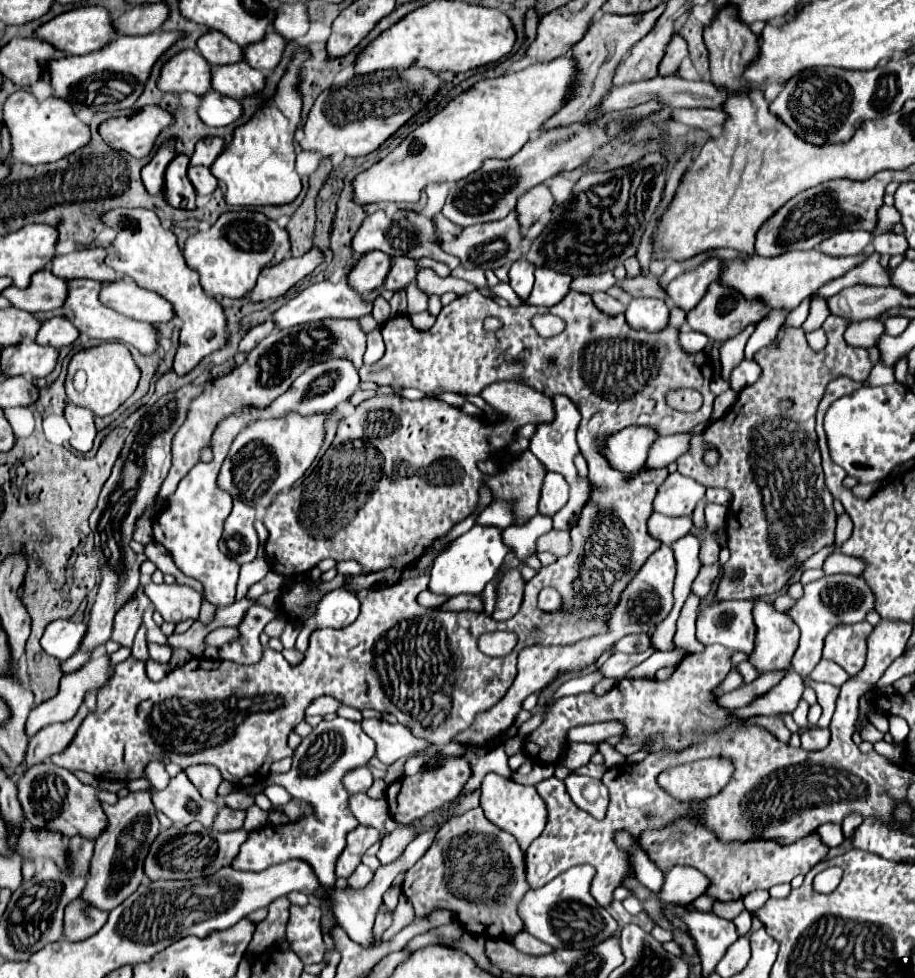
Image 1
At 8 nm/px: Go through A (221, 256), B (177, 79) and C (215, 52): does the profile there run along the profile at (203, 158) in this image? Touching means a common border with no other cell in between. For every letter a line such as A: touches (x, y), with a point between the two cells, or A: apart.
A: apart
B: apart
C: apart

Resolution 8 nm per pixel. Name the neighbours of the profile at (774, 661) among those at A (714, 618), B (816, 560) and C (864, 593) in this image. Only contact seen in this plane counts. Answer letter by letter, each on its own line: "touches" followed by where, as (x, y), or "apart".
A: touches (755, 627)
B: apart
C: touches (798, 638)

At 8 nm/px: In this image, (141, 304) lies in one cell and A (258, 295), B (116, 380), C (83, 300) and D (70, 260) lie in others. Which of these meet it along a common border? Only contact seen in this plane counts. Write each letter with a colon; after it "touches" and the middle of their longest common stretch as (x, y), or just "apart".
A: apart
B: apart
C: touches (117, 311)
D: touches (112, 280)

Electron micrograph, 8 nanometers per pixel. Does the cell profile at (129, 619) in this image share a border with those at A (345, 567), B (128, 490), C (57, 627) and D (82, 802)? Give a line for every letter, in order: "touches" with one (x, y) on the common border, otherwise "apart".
A: apart
B: touches (120, 608)
C: apart
D: apart

